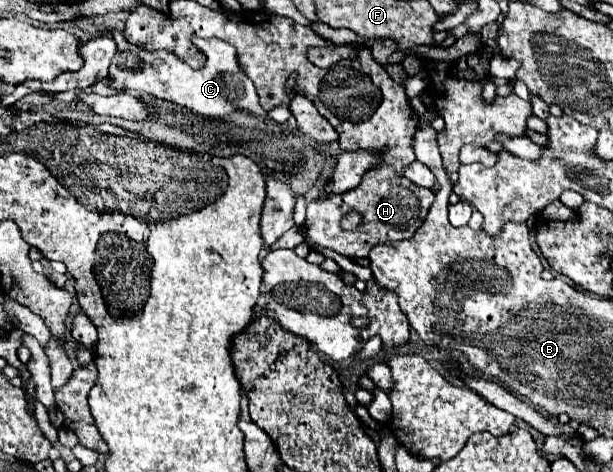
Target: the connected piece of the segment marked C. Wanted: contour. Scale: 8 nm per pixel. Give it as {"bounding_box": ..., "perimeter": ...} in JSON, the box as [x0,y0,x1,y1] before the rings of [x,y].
{"bounding_box":[107,31,267,117],"perimeter":[[[113,31],[113,39],[119,45],[119,53],[115,55],[115,61],[111,61],[107,75],[111,87],[127,89],[131,93],[149,93],[157,99],[171,101],[205,117],[225,117],[233,109],[267,117],[267,111],[263,111],[263,107],[259,105],[259,97],[253,81],[237,65],[233,45],[219,39],[207,39],[205,67],[191,69],[187,63],[179,61],[173,53],[147,53],[127,43],[121,31]]]}

